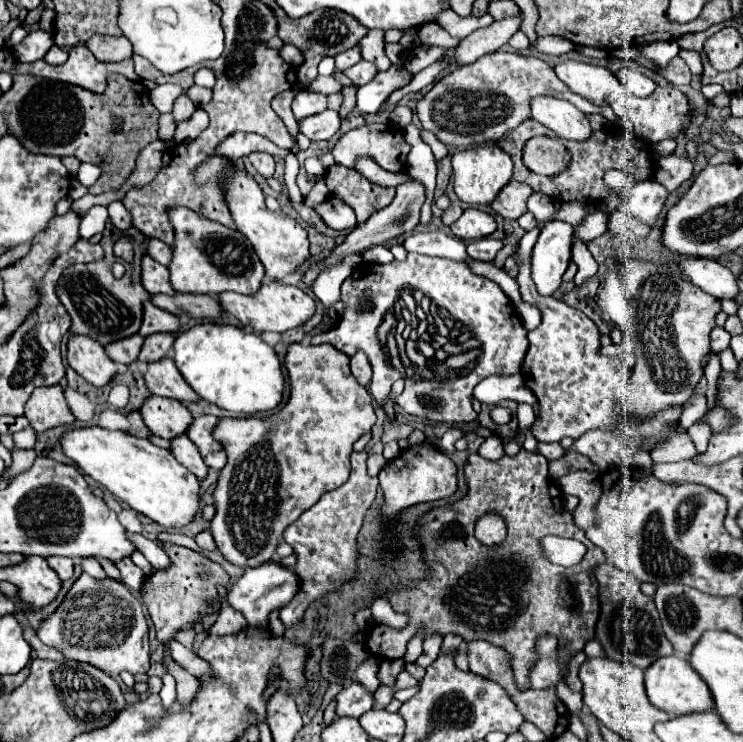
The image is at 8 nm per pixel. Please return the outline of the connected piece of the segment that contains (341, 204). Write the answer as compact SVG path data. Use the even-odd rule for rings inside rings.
M330 194L324 202L316 204L314 210L320 220L332 230L352 230L356 226L354 210L348 208L348 204L340 196Z

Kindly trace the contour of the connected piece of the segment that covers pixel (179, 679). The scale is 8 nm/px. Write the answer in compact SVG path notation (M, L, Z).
M166 648L166 666L168 666L168 672L176 678L176 686L178 686L178 702L182 702L182 704L192 702L192 698L196 696L200 684L198 684L198 680L196 680L190 672L186 672L180 664L176 664L176 662L172 660L168 648Z

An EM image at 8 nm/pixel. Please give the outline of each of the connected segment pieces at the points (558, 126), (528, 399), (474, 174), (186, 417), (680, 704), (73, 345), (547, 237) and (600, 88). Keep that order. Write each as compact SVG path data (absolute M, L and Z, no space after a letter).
M552 96L534 98L532 118L548 126L556 136L564 140L582 142L584 138L592 136L592 128L586 114L560 98L552 98Z
M498 374L492 378L484 378L476 386L474 394L482 404L490 406L496 406L500 400L514 400L518 404L530 404L530 406L536 402L536 396L524 384L522 374L508 374L508 376Z
M496 144L456 152L452 156L452 166L454 166L454 192L462 202L472 206L490 206L496 194L510 182L514 168L512 158Z
M150 396L144 402L140 412L150 432L166 440L186 434L194 418L184 404L174 402L170 398L158 398L158 396Z
M664 656L658 662L654 662L646 672L644 672L644 684L646 684L646 694L650 702L668 712L670 716L680 716L680 714L694 714L694 712L714 712L714 702L712 694L708 694L708 686L700 682L700 674L688 666L688 660L682 656Z
M70 336L68 364L96 388L110 384L112 378L118 374L116 364L108 358L104 348L92 338Z
M548 222L542 228L538 242L534 244L534 250L532 250L532 280L536 284L538 294L550 296L562 284L562 274L566 272L568 262L570 262L572 236L574 236L574 226L568 222Z
M568 60L558 64L554 70L572 92L580 94L596 106L612 106L624 92L610 70L594 64Z

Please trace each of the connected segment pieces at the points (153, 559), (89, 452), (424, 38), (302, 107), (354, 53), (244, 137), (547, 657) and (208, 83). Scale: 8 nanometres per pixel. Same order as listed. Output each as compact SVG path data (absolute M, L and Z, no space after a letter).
M128 532L128 536L132 538L132 542L136 544L136 548L150 560L150 564L152 564L156 570L164 570L164 568L170 566L168 554L166 554L156 542L144 538L142 534L132 534L132 532Z
M104 428L70 430L62 438L62 448L86 476L100 482L110 494L120 498L132 510L148 516L166 530L184 528L200 514L200 480L186 470L168 450L126 432Z
M426 23L419 28L419 37L422 44L454 48L460 44L462 38L452 38L443 28L436 23Z
M300 90L292 102L292 112L296 120L302 120L306 116L312 116L324 110L326 110L326 94L320 94L320 92Z
M358 46L348 48L348 50L340 52L340 54L336 54L334 58L336 58L336 68L338 70L346 70L346 68L350 68L350 66L354 66L354 64L358 64L362 60Z
M236 132L234 136L230 136L226 142L220 144L218 154L228 156L228 158L244 158L254 150L264 150L264 152L268 152L272 156L280 156L280 158L290 154L290 150L278 148L268 138L258 136L258 134L248 134L248 132Z
M542 636L538 640L538 662L530 670L530 687L534 689L548 688L560 682L560 668L556 660L556 640L552 636Z
M198 68L196 70L196 76L194 76L194 82L198 86L206 86L206 88L214 88L214 74L212 74L212 68Z

